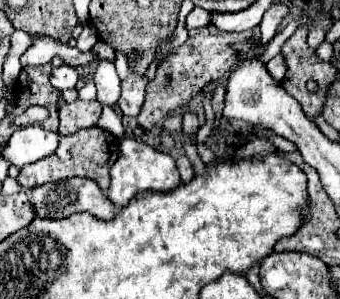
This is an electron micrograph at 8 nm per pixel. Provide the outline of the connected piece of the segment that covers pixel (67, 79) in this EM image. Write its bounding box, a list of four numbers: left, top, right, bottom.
[51,64,79,90]

